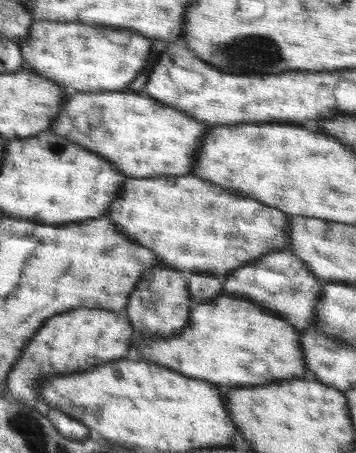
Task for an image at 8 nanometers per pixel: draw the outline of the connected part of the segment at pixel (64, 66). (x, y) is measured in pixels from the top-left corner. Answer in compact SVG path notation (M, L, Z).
M34 20L29 39L18 43L22 50L22 69L34 70L67 88L68 94L77 92L127 91L132 80L148 65L152 55L153 38L125 29L108 29L106 26L91 26L82 22L59 22Z

